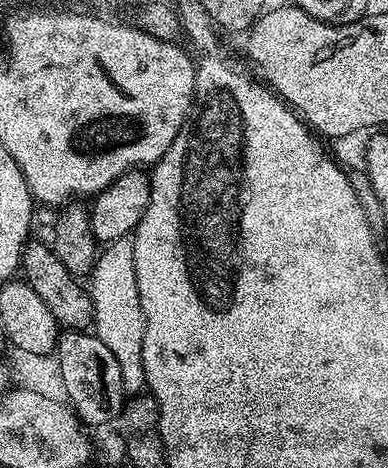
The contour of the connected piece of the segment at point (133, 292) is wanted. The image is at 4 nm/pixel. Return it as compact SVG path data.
M130 237L106 243L102 247L89 275L89 293L95 312L93 332L101 344L113 352L117 365L121 367L124 391L131 396L144 393L147 390L147 377L143 363L143 341L147 321L141 308L141 296L137 292L137 272L133 264L133 241Z

